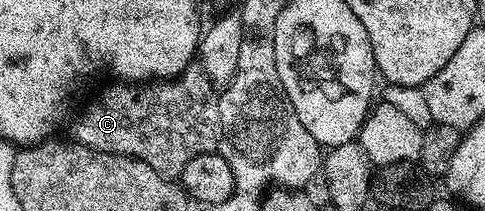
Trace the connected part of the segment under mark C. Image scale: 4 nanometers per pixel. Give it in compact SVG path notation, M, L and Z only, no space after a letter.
M193 62L176 76L156 78L151 82L115 82L104 88L72 124L71 139L77 144L115 156L141 160L160 176L175 181L186 170L186 164L200 154L215 152L220 147L220 92L203 65Z

